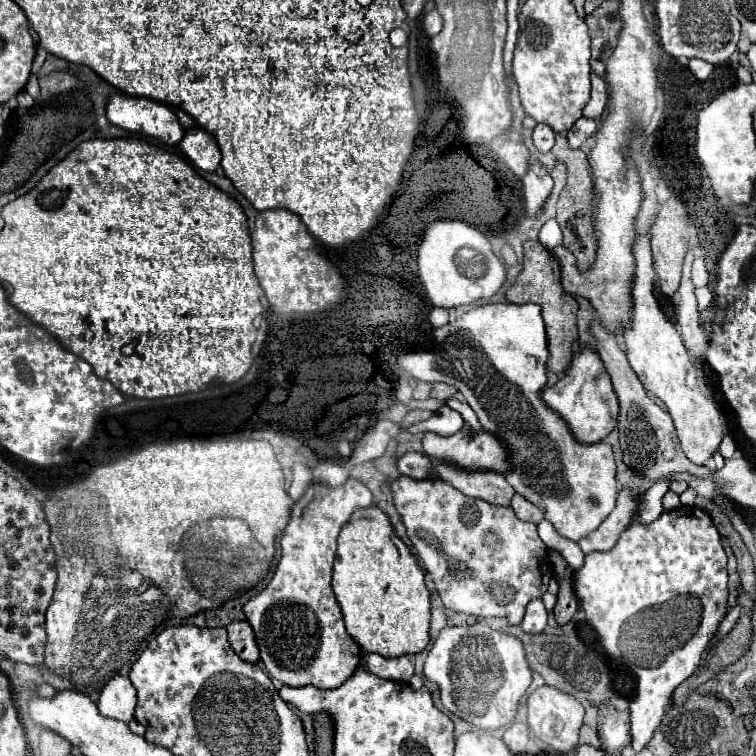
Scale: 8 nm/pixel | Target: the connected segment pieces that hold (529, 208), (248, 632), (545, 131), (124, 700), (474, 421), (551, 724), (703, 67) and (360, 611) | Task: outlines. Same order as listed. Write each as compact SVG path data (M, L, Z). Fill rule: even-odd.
M530 160L530 168L524 174L522 182L524 182L524 194L526 194L526 216L534 216L538 208L544 204L544 200L548 198L554 186L554 180L538 160Z
M236 620L226 626L228 630L228 640L232 650L246 662L256 664L258 662L258 644L254 640L254 630L246 620Z
M536 124L532 138L536 148L542 152L550 152L554 146L554 130L548 124Z
M114 676L98 698L98 710L102 716L130 722L136 708L136 690L128 676Z
M450 398L450 400L446 400L446 404L448 404L452 410L456 410L456 412L460 412L460 414L462 414L464 422L470 426L470 430L472 430L472 432L480 432L480 430L482 430L480 422L478 422L478 418L476 418L476 414L474 414L474 410L472 410L466 402L460 402L460 400Z
M542 686L528 696L526 706L528 706L528 724L542 742L564 754L574 752L574 748L578 746L578 734L584 718L584 706L574 696L560 692L552 686Z
M692 58L688 68L690 68L690 72L701 82L706 81L706 78L714 71L714 66L712 66L712 64L708 64L708 62L704 62L704 60L698 60L698 58Z
M360 508L342 526L338 536L338 552L334 562L332 588L344 614L348 634L362 646L364 652L376 652L386 658L396 658L404 654L418 654L430 642L430 592L424 584L422 568L418 568L416 556L394 532L388 514L378 508Z

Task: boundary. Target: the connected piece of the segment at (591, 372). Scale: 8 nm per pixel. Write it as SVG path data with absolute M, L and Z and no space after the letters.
M582 350L580 354L576 354L564 378L558 380L556 386L546 388L542 396L544 402L568 422L572 434L584 444L604 440L616 424L618 398L614 394L614 388L610 386L610 376L606 374L606 370L602 370L602 360L590 350Z

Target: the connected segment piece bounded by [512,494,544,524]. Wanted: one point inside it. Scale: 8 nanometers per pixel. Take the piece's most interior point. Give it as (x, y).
(525, 510)

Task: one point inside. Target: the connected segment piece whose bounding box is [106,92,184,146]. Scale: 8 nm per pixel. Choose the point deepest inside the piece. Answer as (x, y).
(152, 118)

